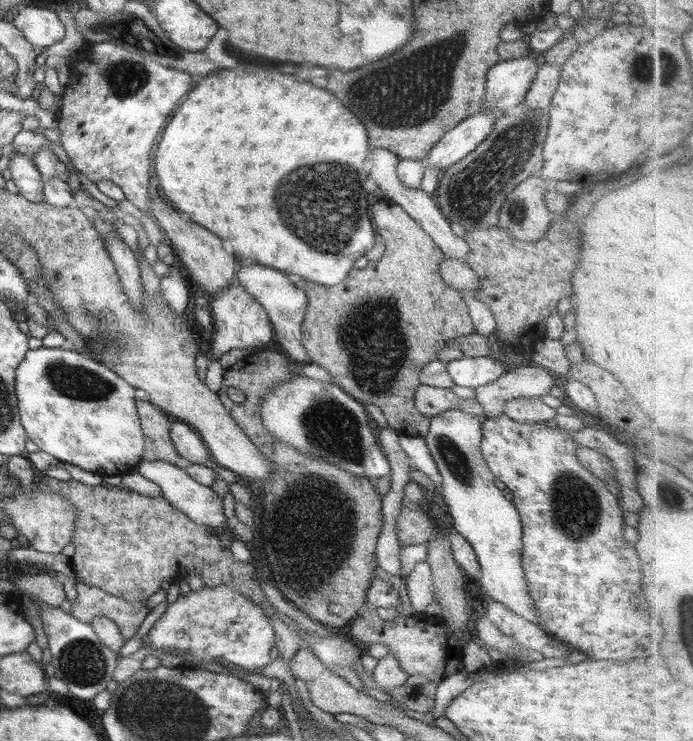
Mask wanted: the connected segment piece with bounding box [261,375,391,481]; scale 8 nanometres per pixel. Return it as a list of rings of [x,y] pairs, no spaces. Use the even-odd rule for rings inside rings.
[[[300,375],[269,388],[263,399],[262,424],[276,440],[290,443],[302,454],[322,458],[326,464],[334,464],[371,481],[391,474],[390,463],[380,447],[378,436],[368,428],[369,413],[362,403],[338,385]]]

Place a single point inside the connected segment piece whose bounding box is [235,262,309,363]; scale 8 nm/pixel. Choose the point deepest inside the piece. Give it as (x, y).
(285, 304)

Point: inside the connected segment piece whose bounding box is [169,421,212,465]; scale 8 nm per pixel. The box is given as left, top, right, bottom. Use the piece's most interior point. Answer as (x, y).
(188, 443)

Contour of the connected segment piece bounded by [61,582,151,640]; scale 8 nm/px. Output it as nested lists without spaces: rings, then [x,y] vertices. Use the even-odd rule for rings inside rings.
[[[80,582],[75,587],[78,598],[74,602],[66,601],[61,608],[85,623],[90,623],[98,615],[107,616],[119,626],[126,640],[136,634],[144,618],[151,612],[145,605],[146,601],[128,602],[101,588]]]

